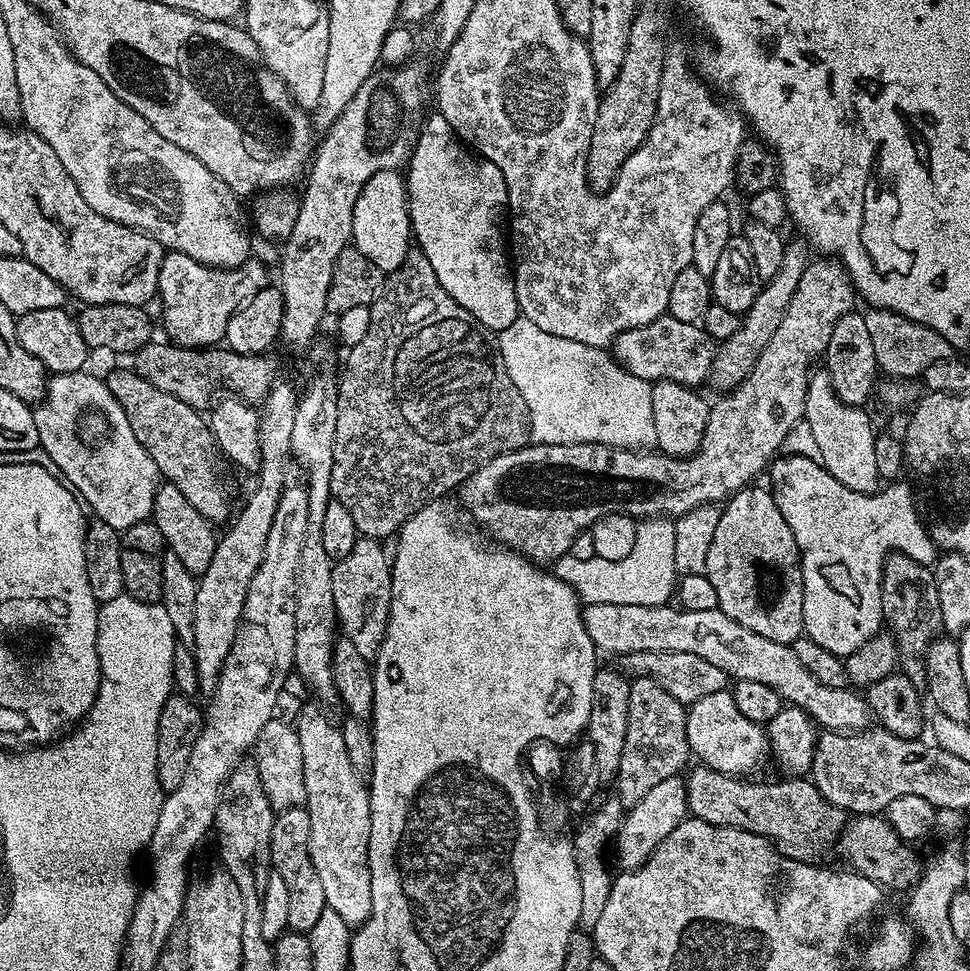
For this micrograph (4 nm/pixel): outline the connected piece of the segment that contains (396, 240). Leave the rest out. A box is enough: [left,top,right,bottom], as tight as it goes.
[351,170,412,273]

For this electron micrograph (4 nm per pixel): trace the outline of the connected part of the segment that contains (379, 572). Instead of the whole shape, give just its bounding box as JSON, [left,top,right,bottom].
[332,538,392,662]

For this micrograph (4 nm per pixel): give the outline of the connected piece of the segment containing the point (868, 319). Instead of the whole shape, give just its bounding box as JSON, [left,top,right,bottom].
[863,307,953,378]

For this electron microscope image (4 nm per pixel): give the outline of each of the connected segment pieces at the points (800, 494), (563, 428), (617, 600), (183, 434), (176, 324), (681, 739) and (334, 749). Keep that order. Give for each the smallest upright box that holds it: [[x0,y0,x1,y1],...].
[[770,454,938,658],[498,318,655,450],[554,518,678,606],[106,367,230,526],[158,251,269,348],[614,676,690,806],[294,703,372,926]]

